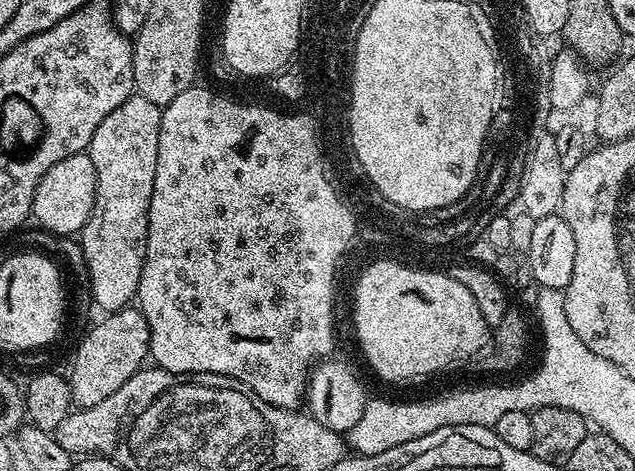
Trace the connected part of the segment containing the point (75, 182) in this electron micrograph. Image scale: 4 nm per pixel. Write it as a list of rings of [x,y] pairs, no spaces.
[[[89,153],[63,157],[59,165],[51,165],[39,181],[33,194],[32,218],[37,218],[36,226],[55,236],[76,236],[91,217],[95,205],[95,185],[97,174],[93,156]]]

